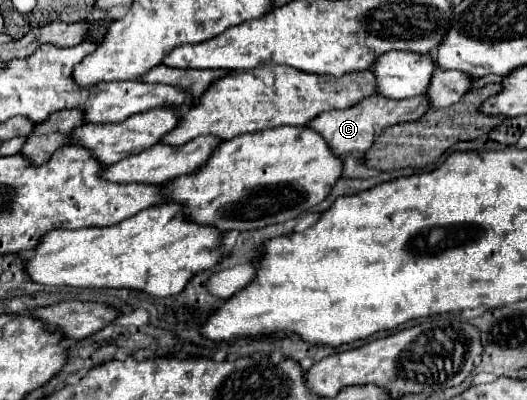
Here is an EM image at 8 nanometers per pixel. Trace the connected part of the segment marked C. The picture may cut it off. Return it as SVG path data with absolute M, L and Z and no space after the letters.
M369 95L357 105L349 109L331 109L319 113L313 121L309 121L305 127L317 131L333 151L333 155L343 157L347 153L363 153L371 143L373 143L373 131L375 127L389 127L405 121L417 121L417 117L423 117L429 109L429 103L421 97L409 97L409 99L387 99L387 97L377 97Z

